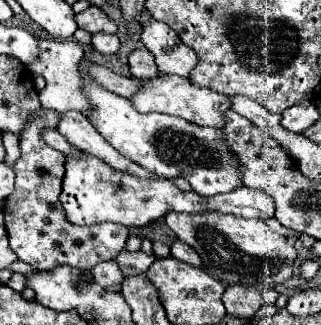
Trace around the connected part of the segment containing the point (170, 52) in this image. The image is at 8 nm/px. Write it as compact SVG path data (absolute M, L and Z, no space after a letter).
M154 17L142 27L142 43L154 55L158 71L188 77L198 63L196 53L182 43L178 33Z

